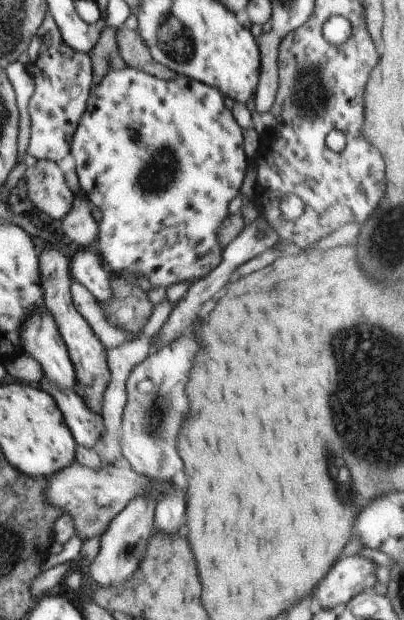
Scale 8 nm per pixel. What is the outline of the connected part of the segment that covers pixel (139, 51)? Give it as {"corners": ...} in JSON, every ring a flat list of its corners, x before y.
{"corners":[[125,26,116,29,118,54,126,62,127,67,139,69,159,80,175,80,178,74,170,68,158,63,149,52,141,35]]}

